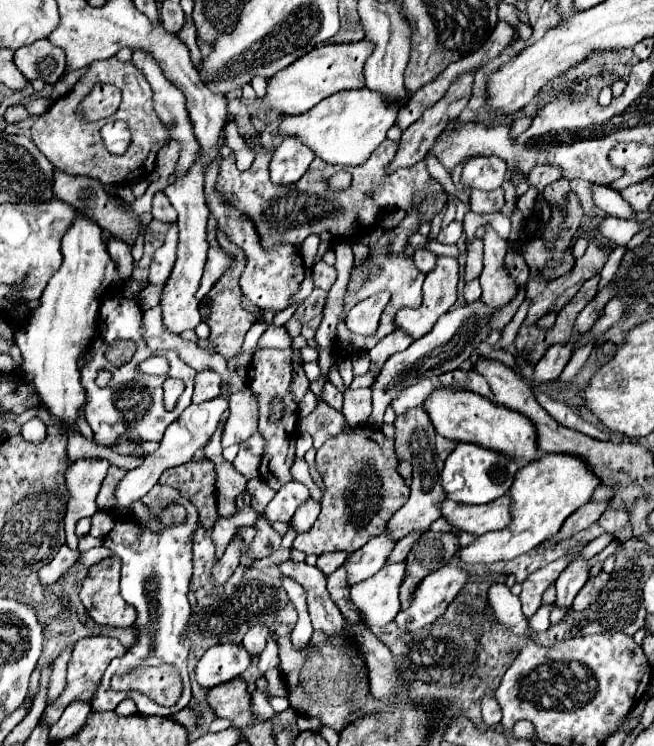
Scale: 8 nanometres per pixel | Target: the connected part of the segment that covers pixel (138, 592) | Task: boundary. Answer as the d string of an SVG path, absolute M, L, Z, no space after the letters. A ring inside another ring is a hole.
M170 487L170 493L174 493L174 501L184 501L182 506L187 513L184 525L166 527L162 533L154 533L154 531L146 529L144 525L140 525L138 521L118 521L114 525L114 529L104 537L104 545L114 555L118 555L122 559L120 589L122 589L124 600L136 609L136 627L140 631L140 637L138 637L136 645L126 651L124 657L112 659L112 663L108 665L106 675L100 681L100 687L96 689L96 693L92 697L92 703L90 703L92 711L114 711L116 705L122 701L122 697L130 697L136 703L138 713L170 717L170 715L178 713L180 709L184 709L188 705L188 701L192 699L190 679L184 677L184 675L188 675L186 657L188 657L188 649L190 649L190 641L186 639L186 621L191 613L188 585L190 585L190 575L192 575L192 537L194 537L197 528L199 513L192 503L180 497L180 493L176 489ZM136 661L140 661L140 665L164 665L164 663L174 665L184 679L184 691L182 691L182 697L178 699L178 703L174 703L172 707L162 707L156 701L150 701L142 693L128 691L122 695L118 691L112 691L110 677L116 671L136 665Z

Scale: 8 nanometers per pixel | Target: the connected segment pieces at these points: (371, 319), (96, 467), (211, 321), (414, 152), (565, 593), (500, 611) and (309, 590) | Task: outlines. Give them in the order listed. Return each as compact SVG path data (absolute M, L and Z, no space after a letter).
M378 293L356 303L346 315L346 327L360 335L374 333L378 327L380 313L386 307L386 303L388 303L388 293Z
M78 459L66 471L66 485L70 491L68 511L66 511L66 545L70 549L78 549L78 537L74 533L74 525L82 517L92 517L98 507L94 503L98 489L106 477L110 467L108 459Z
M222 231L216 233L216 239L218 243L222 245L224 251L228 251L232 255L232 265L228 267L228 271L218 279L218 283L212 287L212 291L202 299L202 305L200 305L200 313L202 313L202 321L210 327L210 341L218 347L218 353L224 357L224 359L230 359L234 357L238 351L240 351L240 345L244 341L244 335L246 331L252 327L252 323L256 321L256 317L252 313L248 313L242 305L240 305L240 287L238 287L238 279L240 279L240 273L244 269L244 251L240 247L236 247L234 243L230 243L226 239L226 235L222 235Z
M468 73L468 75L462 75L460 79L456 79L452 83L452 87L448 89L448 93L434 105L430 107L428 111L424 111L424 115L412 125L408 127L404 133L402 133L402 141L400 141L400 151L396 153L394 161L388 165L388 171L396 171L398 167L406 167L406 165L414 165L418 161L422 161L426 157L426 153L432 149L432 145L436 143L436 137L440 135L440 131L444 131L458 115L460 111L466 107L468 99L470 99L470 89L472 89L472 83L474 83L474 75Z
M576 557L556 579L556 605L570 609L576 593L582 589L582 585L588 581L590 569L586 557Z
M492 583L488 587L488 599L496 611L496 617L500 623L510 627L518 635L526 635L528 631L528 619L522 615L520 599L510 593L506 585Z
M288 559L288 561L278 563L278 569L284 575L296 579L304 587L306 601L308 601L308 613L310 613L314 629L320 629L326 635L332 635L332 633L346 629L344 617L340 615L338 607L328 597L326 575L316 565L296 563L296 561Z

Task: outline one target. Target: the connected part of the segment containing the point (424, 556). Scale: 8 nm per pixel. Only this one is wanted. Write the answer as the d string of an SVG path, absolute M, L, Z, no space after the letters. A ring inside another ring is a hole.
M426 531L424 537L420 537L412 551L408 553L408 571L406 579L400 587L400 607L408 607L412 601L412 591L416 591L416 583L424 579L424 575L444 567L454 553L460 549L458 535L456 533L434 533Z

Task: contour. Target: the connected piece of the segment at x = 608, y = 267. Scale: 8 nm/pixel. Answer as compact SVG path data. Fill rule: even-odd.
M616 246L612 253L609 255L607 262L600 271L600 283L598 286L598 291L608 285L608 283L614 278L615 273L618 270L620 261L627 251L626 246Z

